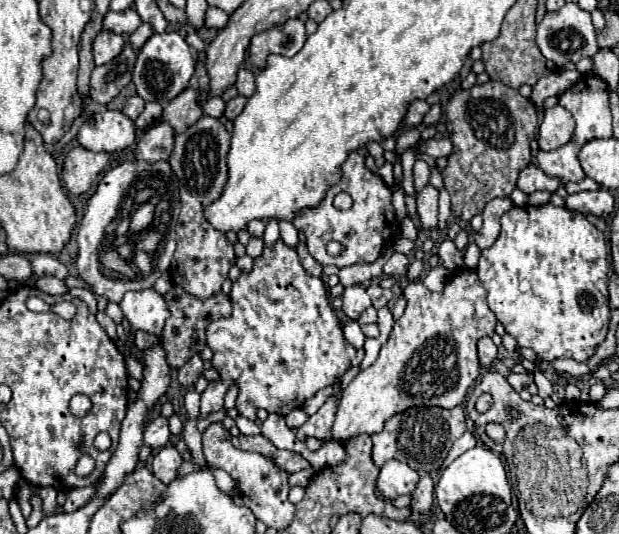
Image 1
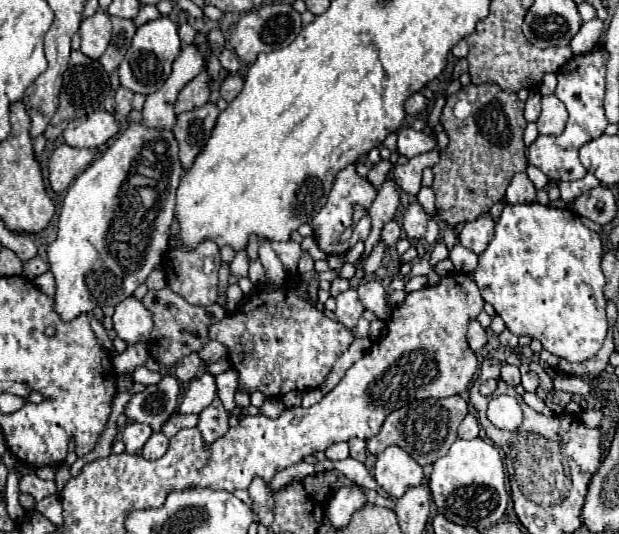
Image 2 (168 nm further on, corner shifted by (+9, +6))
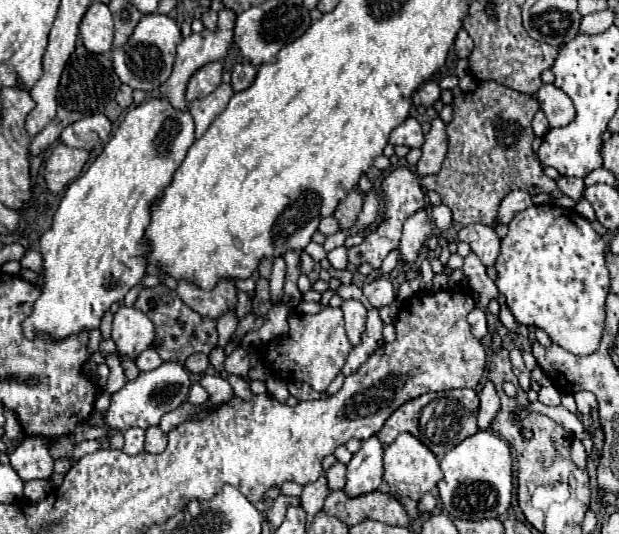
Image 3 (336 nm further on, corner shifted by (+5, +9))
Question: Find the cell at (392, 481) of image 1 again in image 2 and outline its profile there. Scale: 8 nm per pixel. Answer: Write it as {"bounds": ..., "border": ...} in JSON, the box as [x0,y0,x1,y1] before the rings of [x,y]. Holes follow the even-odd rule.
{"bounds":[374,445,424,497],"border":[[[390,445],[386,451],[378,455],[374,465],[376,483],[392,497],[402,497],[410,487],[418,487],[424,483],[422,465],[416,463],[404,449],[398,445]]]}

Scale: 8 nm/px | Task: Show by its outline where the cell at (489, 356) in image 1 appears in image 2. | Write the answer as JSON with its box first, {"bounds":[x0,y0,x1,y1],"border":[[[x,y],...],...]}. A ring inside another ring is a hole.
{"bounds":[468,319,488,351],"border":[[[472,319],[470,321],[470,327],[468,327],[468,345],[472,347],[472,351],[480,351],[488,341],[488,335],[486,335],[486,329],[482,329],[482,325]]]}

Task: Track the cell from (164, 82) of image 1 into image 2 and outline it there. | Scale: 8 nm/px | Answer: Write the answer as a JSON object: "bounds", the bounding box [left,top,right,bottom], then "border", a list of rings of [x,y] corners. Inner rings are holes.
{"bounds":[118,17,182,95],"border":[[[158,17],[158,19],[154,19],[154,21],[148,21],[148,23],[144,23],[144,25],[140,25],[138,29],[136,29],[136,35],[134,35],[134,39],[132,39],[132,45],[128,47],[128,51],[126,51],[126,55],[130,55],[128,59],[124,59],[122,63],[120,63],[120,67],[118,67],[118,79],[120,79],[120,85],[122,87],[126,87],[126,89],[130,89],[130,91],[134,91],[134,93],[142,93],[142,95],[148,95],[148,93],[154,93],[166,79],[168,79],[168,75],[170,75],[170,71],[172,71],[172,61],[178,57],[178,51],[182,49],[182,43],[180,43],[180,39],[178,39],[178,27],[168,19],[168,17]]]}

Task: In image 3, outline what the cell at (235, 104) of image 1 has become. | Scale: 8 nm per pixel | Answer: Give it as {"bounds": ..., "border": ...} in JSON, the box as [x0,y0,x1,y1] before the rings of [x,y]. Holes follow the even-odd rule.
{"bounds":[232,64,256,92],"border":[[[236,64],[232,70],[232,90],[242,92],[246,90],[256,78],[256,68],[252,64]]]}

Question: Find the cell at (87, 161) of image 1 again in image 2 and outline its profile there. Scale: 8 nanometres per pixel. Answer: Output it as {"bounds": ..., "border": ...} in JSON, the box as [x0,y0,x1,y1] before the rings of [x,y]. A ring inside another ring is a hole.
{"bounds":[50,145,92,193],"border":[[[60,145],[50,157],[50,187],[54,193],[62,193],[70,187],[70,183],[92,163],[92,149],[76,149],[68,145]]]}

